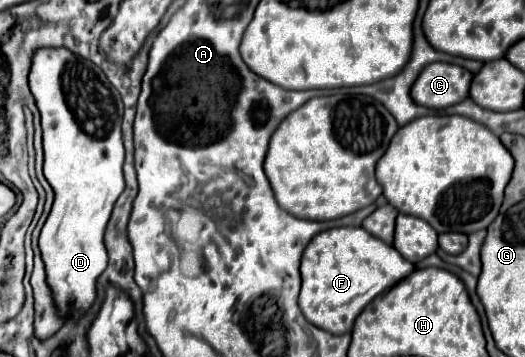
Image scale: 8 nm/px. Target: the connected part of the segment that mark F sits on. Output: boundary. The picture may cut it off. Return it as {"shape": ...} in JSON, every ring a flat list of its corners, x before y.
{"shape":[[337,227,321,231,311,239,307,249,303,251,301,259,301,295,299,295,299,307,309,323,313,323,319,329,325,329,329,333,341,335,349,333,353,327,353,321,357,315,383,291,393,287,397,281,407,277,415,269,413,263,409,263,395,247,379,241,377,237,371,237,363,227]]}

